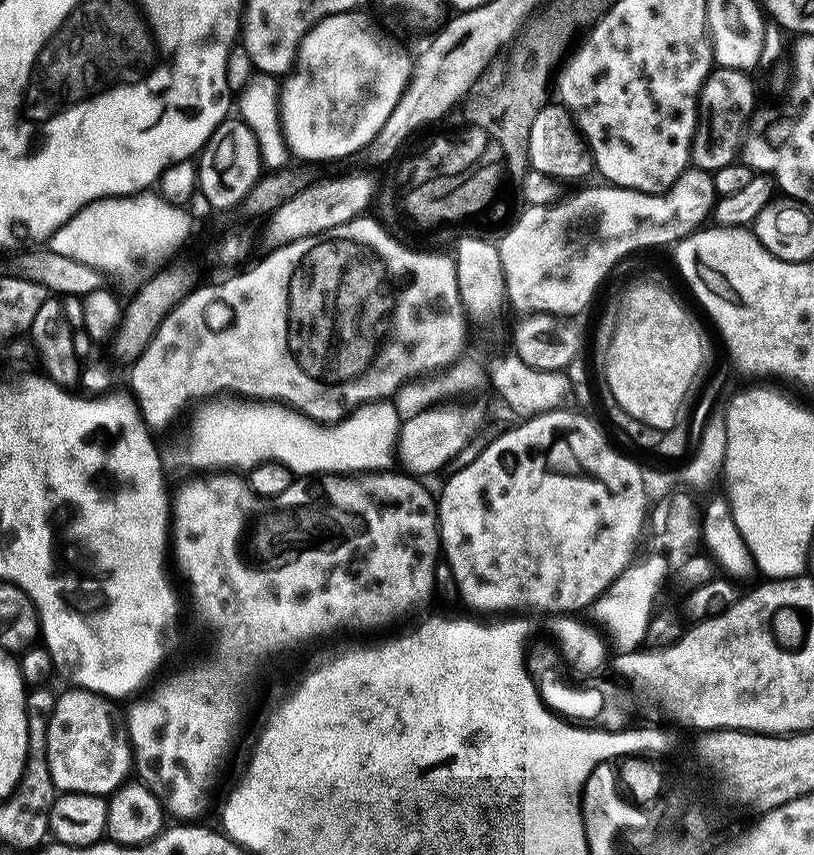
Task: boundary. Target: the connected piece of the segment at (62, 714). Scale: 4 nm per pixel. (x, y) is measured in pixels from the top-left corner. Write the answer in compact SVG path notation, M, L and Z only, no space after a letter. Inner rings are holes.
M75 686L60 692L48 719L46 754L50 778L61 793L81 792L107 797L129 779L134 768L132 741L128 738L125 717L113 701Z

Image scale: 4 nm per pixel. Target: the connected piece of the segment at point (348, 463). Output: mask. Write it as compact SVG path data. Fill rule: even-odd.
M216 398L201 404L204 405L192 420L192 433L184 452L184 460L192 468L248 472L260 464L285 464L293 474L304 478L317 474L367 474L391 469L398 452L402 417L388 398L359 405L334 424L321 424L279 402Z

